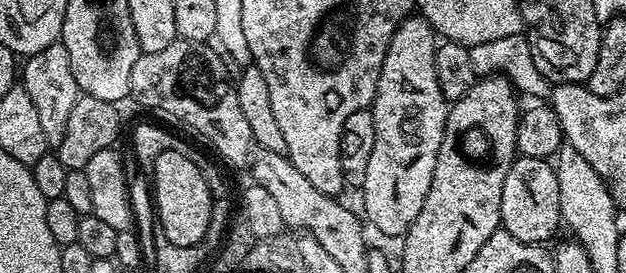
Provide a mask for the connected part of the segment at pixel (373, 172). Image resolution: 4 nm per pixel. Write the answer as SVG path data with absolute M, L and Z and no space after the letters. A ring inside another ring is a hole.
M411 16L399 22L380 68L378 87L372 103L376 120L376 144L372 144L372 157L368 160L368 172L364 176L360 194L362 206L366 209L365 221L369 225L371 222L382 234L405 235L412 220L420 216L420 208L424 208L424 196L428 196L428 188L432 188L436 156L440 152L440 140L444 140L448 109L448 99L443 96L438 79L435 49L436 35L429 22L421 16Z

